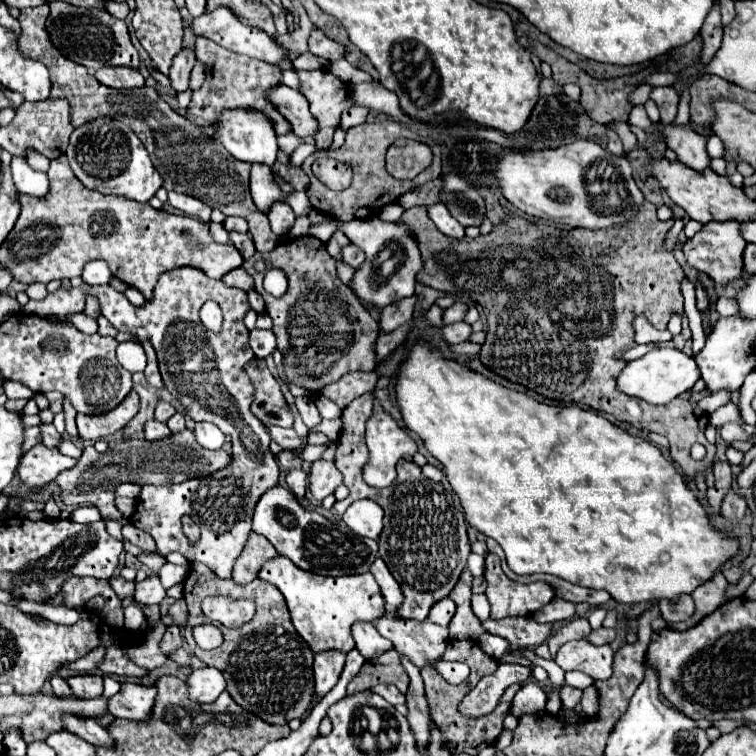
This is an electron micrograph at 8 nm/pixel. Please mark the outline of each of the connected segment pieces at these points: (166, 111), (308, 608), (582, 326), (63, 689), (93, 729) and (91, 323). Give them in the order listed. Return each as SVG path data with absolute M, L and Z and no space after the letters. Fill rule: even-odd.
M39 5L31 9L21 11L21 37L19 37L19 51L23 57L29 57L33 61L43 63L51 73L51 99L61 97L69 101L71 107L71 123L73 127L79 127L91 119L97 117L113 117L129 125L143 141L145 149L149 151L149 157L155 165L155 169L163 177L163 187L167 191L177 191L191 195L203 203L207 203L213 209L219 209L223 215L237 215L247 219L249 231L253 235L253 243L257 251L271 251L277 247L279 237L273 235L269 219L265 213L259 213L255 209L251 195L249 195L249 171L251 165L243 161L235 161L223 145L217 141L211 141L211 137L201 133L201 127L195 125L195 121L179 117L151 87L139 87L139 89L113 89L107 85L101 85L95 77L83 69L83 65L75 65L73 61L65 59L49 41L45 19L47 19L49 7Z
M277 555L261 567L259 579L275 585L283 593L291 613L291 621L297 633L309 643L313 653L325 649L341 649L345 653L351 651L355 647L351 625L355 621L373 621L375 617L381 617L385 613L383 595L379 593L379 585L375 577L371 577L371 573L323 577L297 567L287 557Z
M649 201L643 203L639 217L631 221L631 225L623 225L623 229L607 229L607 231L589 231L589 229L559 229L551 225L541 225L515 213L507 213L507 217L493 225L491 233L463 239L451 239L443 235L435 223L431 221L427 207L411 207L399 219L411 227L419 241L419 249L425 261L423 271L417 275L421 285L447 291L459 289L467 293L475 303L479 303L487 315L487 339L479 353L481 361L511 381L517 381L543 397L561 401L561 403L581 403L591 409L613 415L617 421L627 421L637 429L647 429L659 433L669 439L669 449L673 453L673 461L681 467L685 477L695 481L697 473L707 475L707 469L715 457L715 445L705 441L707 413L697 413L691 399L677 397L669 405L651 405L639 397L625 395L617 389L617 375L627 365L627 361L617 359L619 353L633 347L633 321L643 315L653 327L665 329L669 315L673 311L683 313L683 293L681 285L685 281L685 273L681 265L675 261L673 253L663 251L663 237L673 225L673 219L661 221L657 217L657 207ZM589 269L599 273L599 309L587 309L589 301ZM693 443L703 443L707 447L707 455L701 461L695 461L689 453Z
M59 675L51 677L51 687L53 687L53 695L57 695L57 697L71 697L73 695L67 681L63 677L59 677Z
M63 713L61 721L63 721L63 725L65 725L67 731L83 737L91 745L113 745L109 733L101 725L97 725L93 719L77 717L73 713Z
M75 313L75 315L69 315L69 321L83 333L95 333L99 329L97 321L95 319L87 319L83 317L83 313Z

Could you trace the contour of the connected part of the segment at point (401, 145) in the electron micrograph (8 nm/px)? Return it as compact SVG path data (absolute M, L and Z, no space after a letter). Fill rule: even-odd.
M397 139L387 151L387 171L397 179L413 179L431 163L431 149L413 139Z

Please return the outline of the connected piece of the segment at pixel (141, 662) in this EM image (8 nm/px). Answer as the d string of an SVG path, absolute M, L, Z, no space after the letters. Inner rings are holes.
M159 620L154 626L148 630L148 639L143 643L133 643L133 645L127 645L127 657L139 665L139 667L145 667L145 669L155 669L155 667L161 667L167 657L165 653L161 651L160 642L166 631L165 624Z

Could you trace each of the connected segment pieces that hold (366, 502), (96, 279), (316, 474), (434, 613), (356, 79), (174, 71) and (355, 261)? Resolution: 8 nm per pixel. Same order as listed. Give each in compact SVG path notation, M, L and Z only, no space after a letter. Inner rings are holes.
M359 499L347 507L343 521L361 537L377 539L383 529L383 509L371 499Z
M97 259L97 261L89 261L83 269L83 281L89 285L105 285L111 279L111 271L107 267L105 261Z
M319 459L311 465L309 491L313 493L315 499L321 501L323 497L331 495L341 483L343 483L343 477L341 477L341 473L339 473L339 469L335 467L333 461Z
M445 597L445 599L437 601L437 603L431 607L427 621L437 623L437 625L441 625L441 627L447 627L449 621L451 621L451 617L453 617L453 613L455 613L455 603L453 603L451 597Z
M345 58L331 63L330 71L344 83L350 85L373 81L368 73L353 67Z
M183 47L175 55L171 71L169 71L169 79L171 79L175 91L185 91L187 89L189 73L191 73L193 65L195 65L195 51L193 51L193 47Z
M349 243L347 247L341 249L341 261L347 263L349 267L353 267L353 269L359 269L363 265L363 261L365 261L365 255L359 249L355 249L355 245Z

